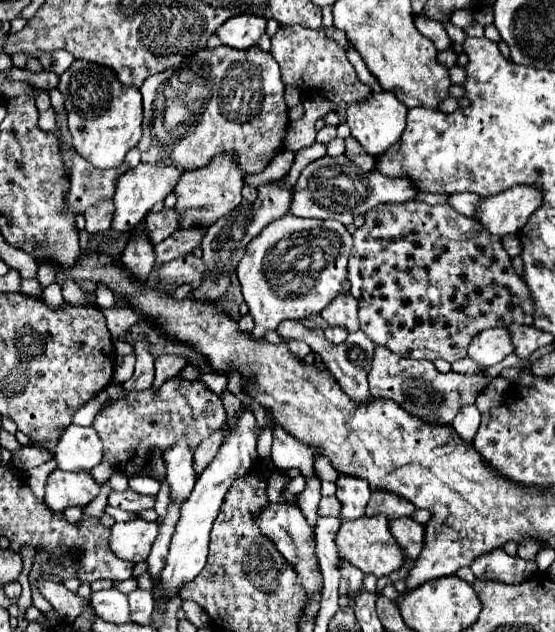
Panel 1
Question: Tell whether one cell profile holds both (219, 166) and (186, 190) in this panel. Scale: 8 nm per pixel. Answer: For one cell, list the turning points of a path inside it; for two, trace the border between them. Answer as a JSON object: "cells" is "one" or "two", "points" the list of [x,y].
{"cells":"one","points":[[202,178]]}

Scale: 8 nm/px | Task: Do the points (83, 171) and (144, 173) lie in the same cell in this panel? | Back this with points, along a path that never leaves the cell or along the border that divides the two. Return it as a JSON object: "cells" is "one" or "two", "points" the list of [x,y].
{"cells":"two","points":[[112,199],[116,181],[127,170],[130,170],[130,168]]}

